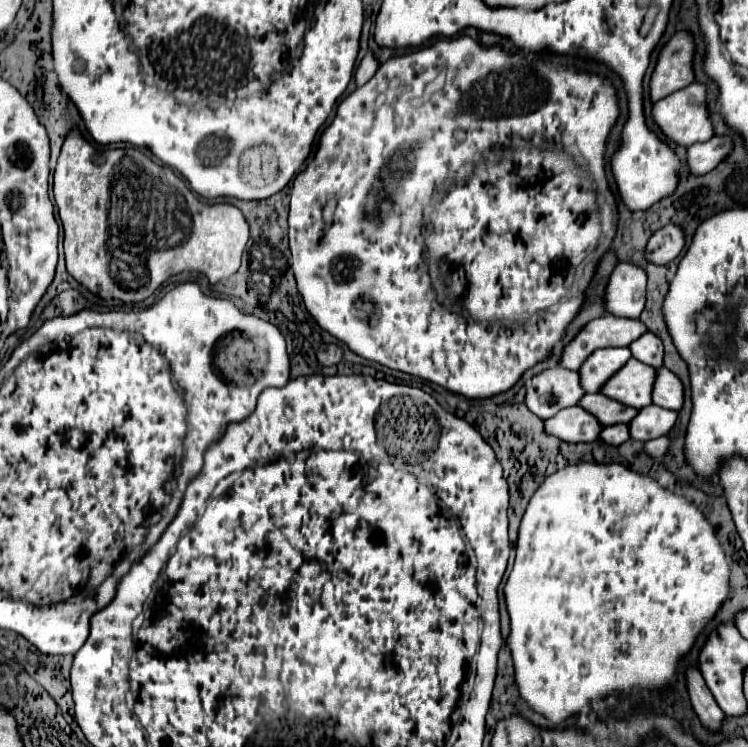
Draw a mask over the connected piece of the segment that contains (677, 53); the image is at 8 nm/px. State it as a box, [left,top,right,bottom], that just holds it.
[650,32,694,102]

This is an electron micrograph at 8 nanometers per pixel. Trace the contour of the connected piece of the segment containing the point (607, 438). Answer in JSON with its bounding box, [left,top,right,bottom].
[598,424,630,446]

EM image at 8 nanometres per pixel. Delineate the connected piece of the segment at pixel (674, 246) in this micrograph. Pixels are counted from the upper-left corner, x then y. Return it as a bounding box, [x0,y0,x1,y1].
[646,226,684,264]

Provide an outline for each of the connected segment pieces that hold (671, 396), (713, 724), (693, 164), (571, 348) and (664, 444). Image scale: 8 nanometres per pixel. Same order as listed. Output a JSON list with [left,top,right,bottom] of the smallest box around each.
[[652,366,684,410],[686,666,724,730],[686,136,732,176],[560,316,646,370],[644,436,668,458]]

